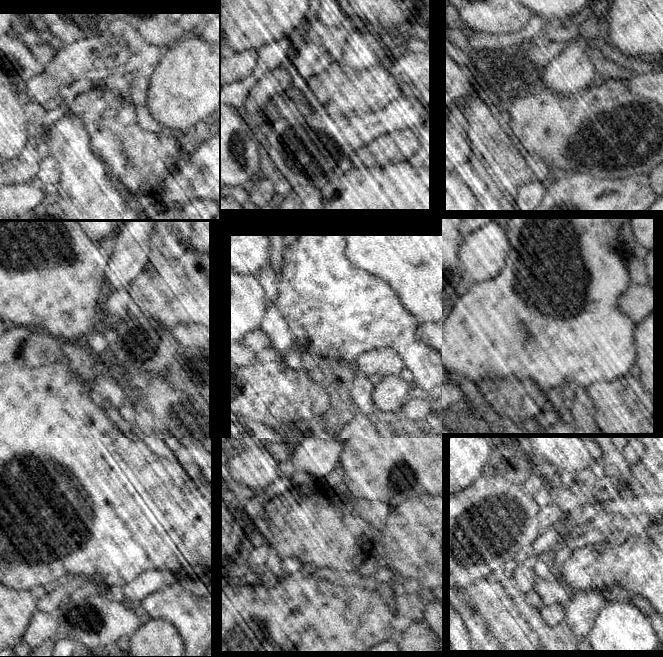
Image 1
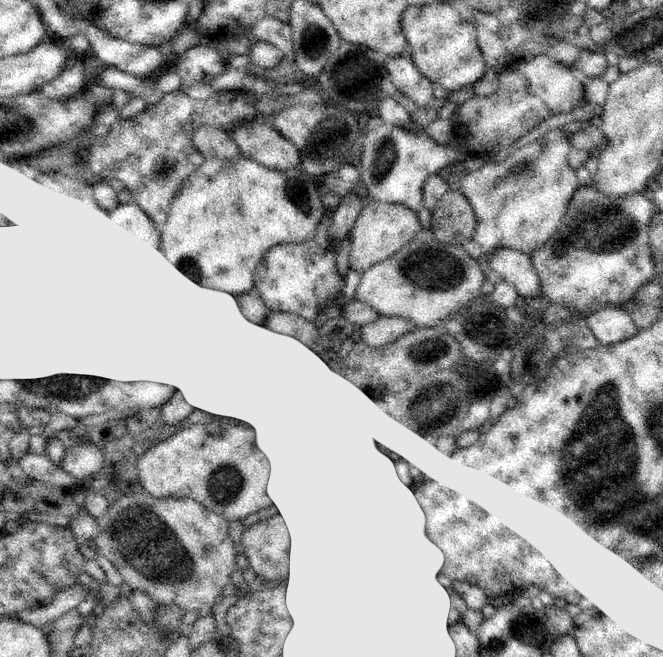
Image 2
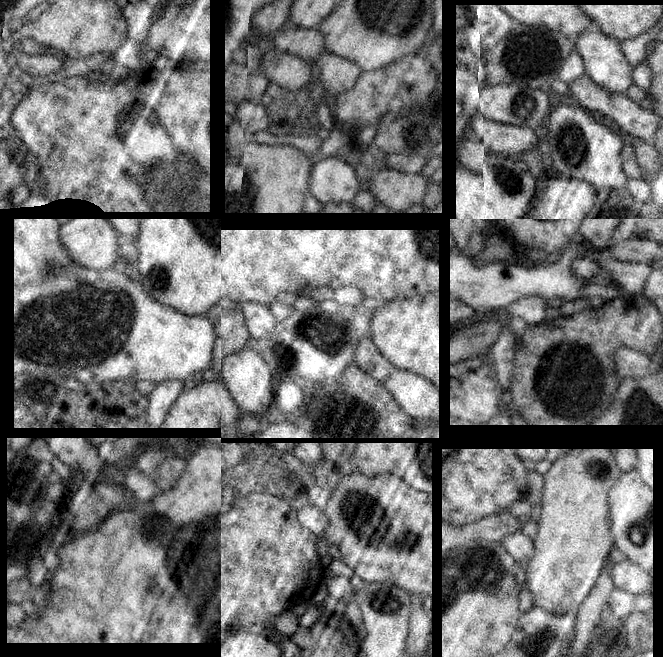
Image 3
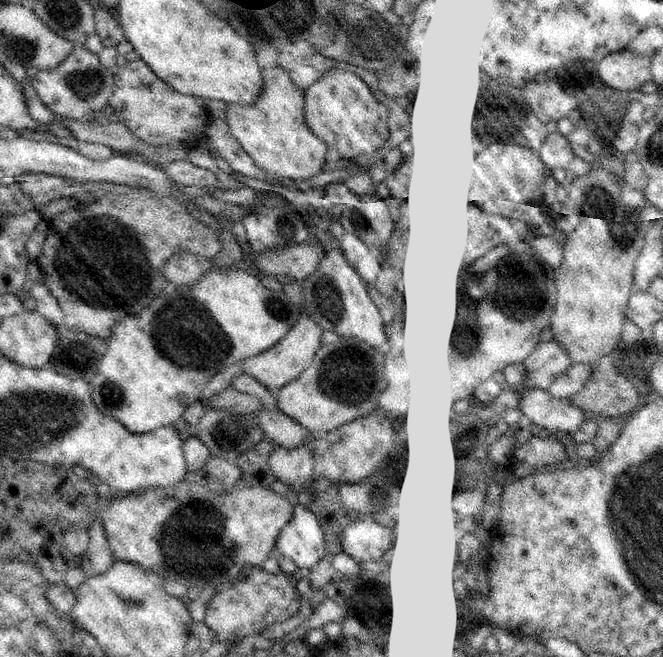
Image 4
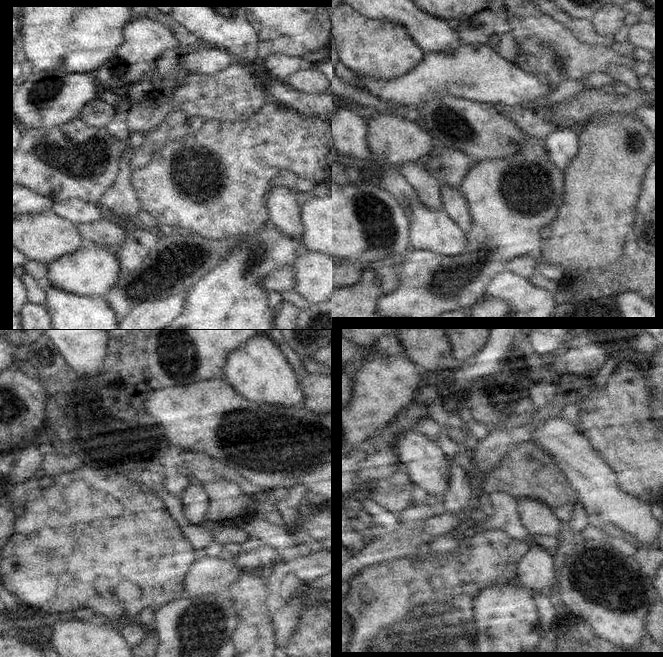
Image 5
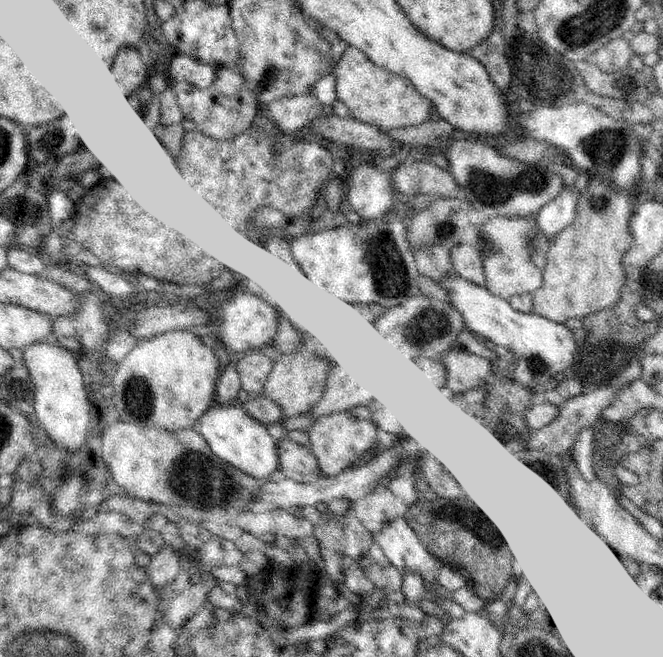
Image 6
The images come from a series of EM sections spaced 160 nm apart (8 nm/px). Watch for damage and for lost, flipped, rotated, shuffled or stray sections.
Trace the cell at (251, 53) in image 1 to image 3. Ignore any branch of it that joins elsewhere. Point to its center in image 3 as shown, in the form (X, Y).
(604, 58)

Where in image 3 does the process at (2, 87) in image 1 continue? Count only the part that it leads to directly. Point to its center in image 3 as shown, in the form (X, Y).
(571, 545)

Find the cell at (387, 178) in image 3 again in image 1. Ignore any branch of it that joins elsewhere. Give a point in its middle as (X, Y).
(255, 468)

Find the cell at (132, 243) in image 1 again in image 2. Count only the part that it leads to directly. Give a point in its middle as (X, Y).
(515, 267)

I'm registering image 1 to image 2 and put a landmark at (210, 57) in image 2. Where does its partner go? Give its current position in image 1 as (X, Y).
(419, 65)

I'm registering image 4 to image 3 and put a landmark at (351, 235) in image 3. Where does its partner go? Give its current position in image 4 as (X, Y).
(574, 600)

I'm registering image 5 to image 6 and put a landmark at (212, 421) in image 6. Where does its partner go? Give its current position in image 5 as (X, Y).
(247, 367)

